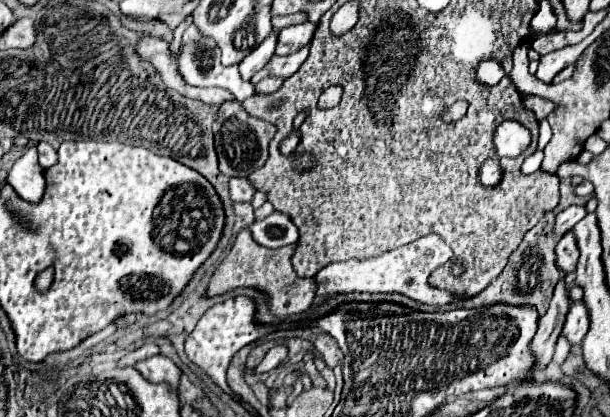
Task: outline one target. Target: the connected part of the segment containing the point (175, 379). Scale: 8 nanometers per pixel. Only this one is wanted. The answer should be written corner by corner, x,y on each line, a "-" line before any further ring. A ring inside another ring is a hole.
153,355
149,359
143,359
139,363
135,363
135,369
141,371
141,375
145,379
149,379
151,383
169,383
175,391
179,387
179,377
181,371
179,367
165,355

